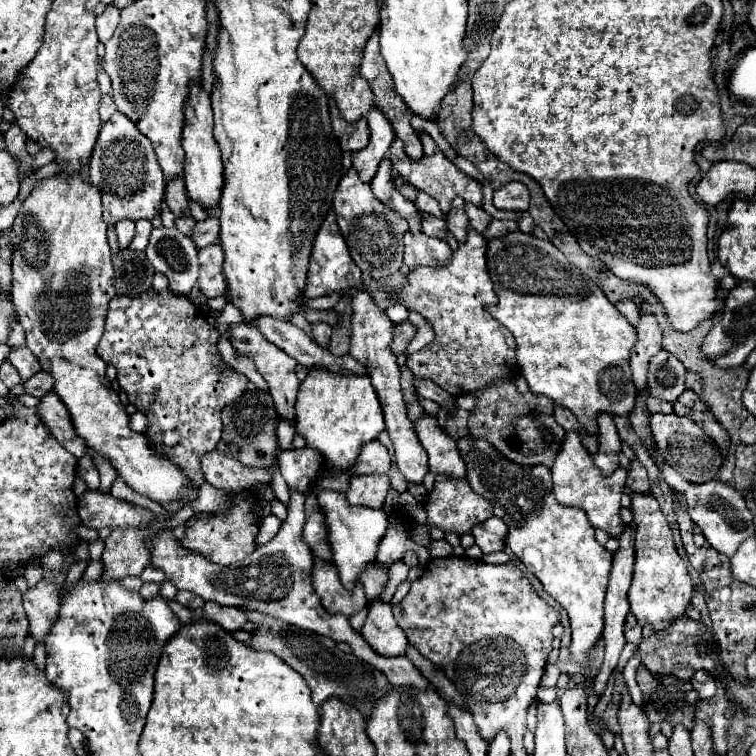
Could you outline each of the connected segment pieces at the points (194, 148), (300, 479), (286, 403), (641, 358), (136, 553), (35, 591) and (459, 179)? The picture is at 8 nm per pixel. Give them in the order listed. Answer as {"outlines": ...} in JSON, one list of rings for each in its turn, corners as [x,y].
{"outlines":[[[[191,85],[187,103],[185,103],[185,127],[183,127],[183,149],[185,149],[185,187],[193,201],[201,207],[217,207],[221,199],[221,189],[225,185],[221,149],[213,137],[213,111],[211,99],[201,85]]],[[[289,449],[289,451],[283,451],[279,455],[279,467],[281,467],[281,473],[287,481],[287,487],[291,491],[299,491],[299,493],[305,493],[309,491],[311,483],[317,479],[317,471],[321,469],[321,455],[315,451],[315,449]]],[[[237,323],[237,325],[229,325],[227,333],[231,337],[229,339],[231,345],[237,351],[237,357],[249,357],[255,363],[257,371],[263,375],[263,379],[269,383],[269,391],[271,391],[271,397],[273,397],[273,403],[275,403],[275,409],[277,409],[279,417],[295,419],[293,405],[295,405],[295,397],[297,397],[297,389],[299,389],[299,379],[297,379],[297,373],[295,373],[297,361],[291,359],[285,351],[281,351],[277,345],[269,343],[257,327]]],[[[639,313],[639,325],[637,325],[637,345],[631,355],[631,371],[633,371],[633,381],[637,385],[637,391],[647,385],[647,365],[653,355],[661,351],[661,341],[663,341],[663,329],[653,317],[653,313]]],[[[113,529],[105,539],[101,579],[121,581],[125,577],[139,577],[149,565],[149,553],[143,543],[145,537],[153,537],[153,529]]],[[[43,579],[37,587],[29,589],[23,595],[23,607],[31,625],[31,635],[35,639],[35,645],[43,645],[51,625],[59,617],[59,609],[61,609],[59,593],[51,583]]],[[[395,139],[393,145],[391,145],[391,149],[389,149],[389,159],[391,159],[393,167],[399,171],[399,175],[401,175],[405,181],[409,181],[413,187],[417,187],[417,189],[425,191],[427,195],[431,195],[433,199],[437,199],[443,213],[449,213],[451,201],[453,201],[455,197],[463,197],[467,203],[473,203],[473,205],[477,205],[477,207],[483,205],[483,185],[481,185],[477,179],[467,177],[463,171],[459,171],[441,151],[435,151],[433,155],[425,155],[421,161],[411,161],[411,159],[405,155],[405,151],[403,151],[401,141]]]]}

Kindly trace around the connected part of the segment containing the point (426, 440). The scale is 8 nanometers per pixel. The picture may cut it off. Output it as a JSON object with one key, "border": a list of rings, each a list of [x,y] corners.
{"border":[[[425,415],[421,421],[415,423],[415,431],[429,455],[429,467],[435,475],[447,473],[453,477],[465,477],[465,463],[457,453],[455,439],[451,439],[439,429],[435,417]]]}

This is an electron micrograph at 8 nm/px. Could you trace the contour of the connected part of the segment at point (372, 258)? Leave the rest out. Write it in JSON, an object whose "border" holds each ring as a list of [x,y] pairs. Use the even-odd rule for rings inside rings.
{"border":[[[355,169],[341,179],[335,191],[335,213],[339,231],[349,247],[349,253],[361,271],[367,271],[373,279],[389,279],[403,265],[403,235],[407,233],[407,223],[391,207],[377,201],[367,183],[363,183]]]}

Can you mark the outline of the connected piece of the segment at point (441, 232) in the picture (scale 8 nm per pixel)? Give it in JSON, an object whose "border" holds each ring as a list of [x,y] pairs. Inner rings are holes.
{"border":[[[427,215],[423,217],[423,233],[429,235],[429,237],[437,237],[437,239],[447,239],[449,235],[449,229],[447,229],[447,221],[445,219],[439,219],[435,215]]]}

